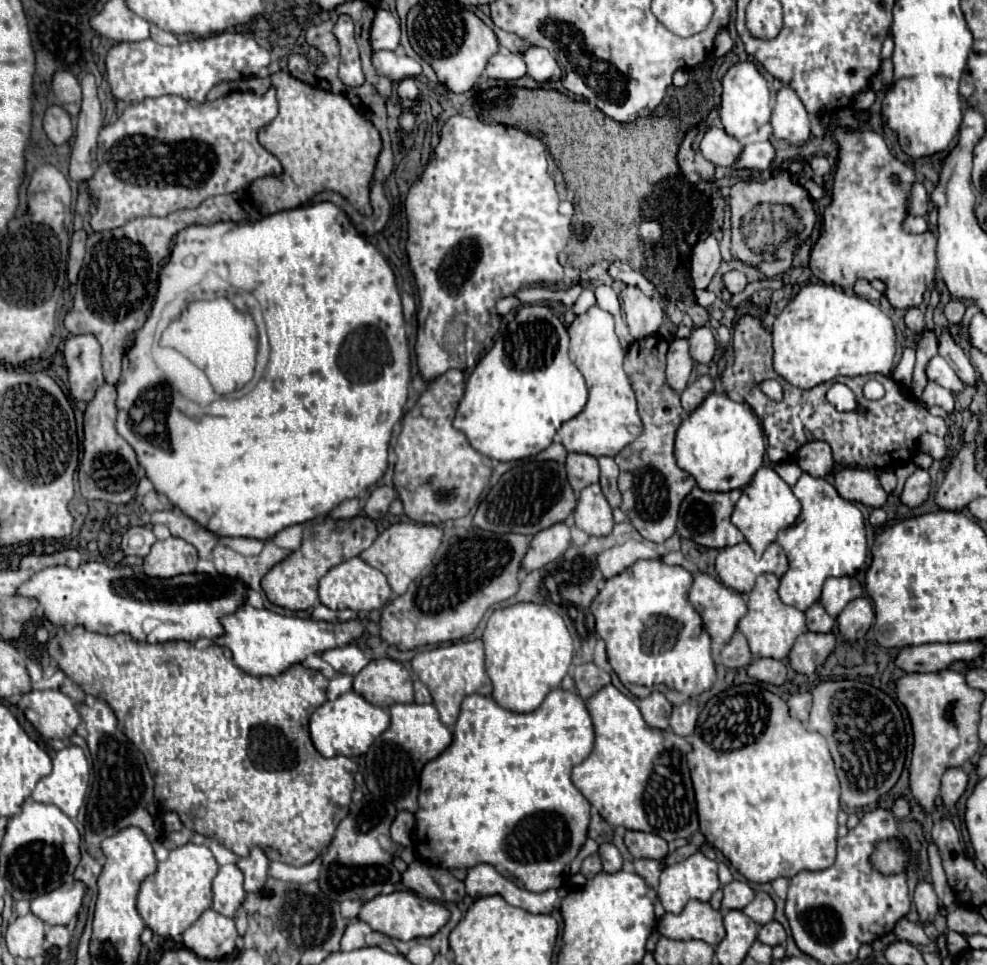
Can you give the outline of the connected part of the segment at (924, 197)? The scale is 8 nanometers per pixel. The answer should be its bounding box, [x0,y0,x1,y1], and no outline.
[910,183,928,215]

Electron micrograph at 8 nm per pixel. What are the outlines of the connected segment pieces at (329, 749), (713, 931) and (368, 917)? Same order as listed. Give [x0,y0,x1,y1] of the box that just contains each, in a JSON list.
[[310,691,390,757],[658,901,726,945],[358,891,450,941]]

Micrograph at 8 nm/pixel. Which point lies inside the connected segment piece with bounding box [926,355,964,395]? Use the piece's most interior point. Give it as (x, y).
(939, 371)

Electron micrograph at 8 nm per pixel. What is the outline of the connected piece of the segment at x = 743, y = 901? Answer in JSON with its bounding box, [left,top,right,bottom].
[722,881,754,911]

